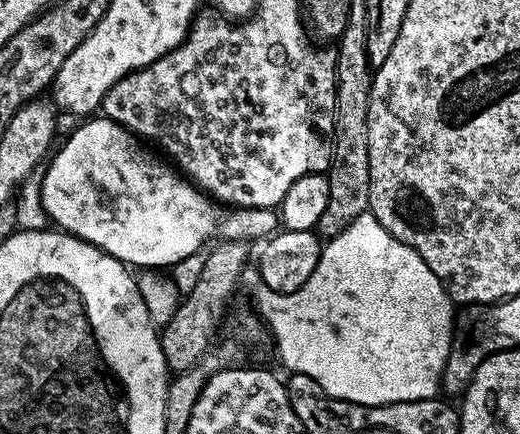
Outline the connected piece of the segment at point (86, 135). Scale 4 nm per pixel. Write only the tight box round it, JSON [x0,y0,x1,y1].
[42,117,279,269]

